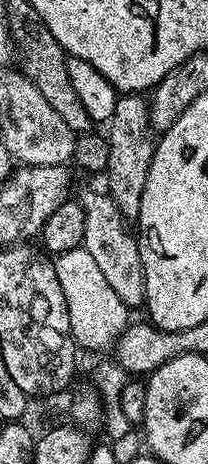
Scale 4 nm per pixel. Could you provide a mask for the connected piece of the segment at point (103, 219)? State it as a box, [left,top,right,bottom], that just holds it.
[80,191,146,309]

